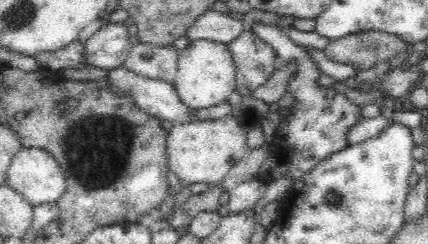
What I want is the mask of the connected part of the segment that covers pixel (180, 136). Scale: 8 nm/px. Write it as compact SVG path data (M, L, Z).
M231 115L217 119L177 124L168 132L166 150L169 170L186 186L203 182L217 185L247 156L246 133Z

